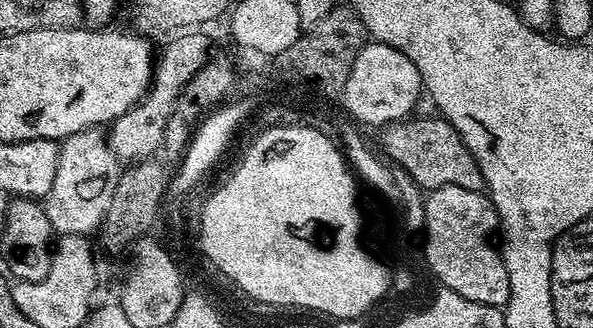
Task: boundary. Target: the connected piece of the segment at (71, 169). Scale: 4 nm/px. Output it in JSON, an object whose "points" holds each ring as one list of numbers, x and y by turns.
{"points":[[99,127,75,132,59,141,60,157,54,182,42,203,46,218,50,218,53,233,60,236,88,236,95,233,104,221,110,198,120,181,121,161,116,159,108,137]]}

